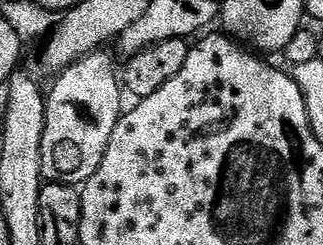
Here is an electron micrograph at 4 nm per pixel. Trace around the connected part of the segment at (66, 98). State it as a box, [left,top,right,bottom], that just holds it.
[41,52,125,188]

